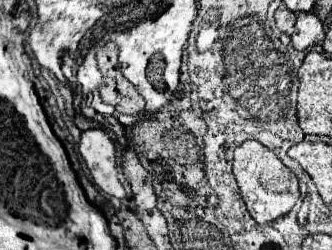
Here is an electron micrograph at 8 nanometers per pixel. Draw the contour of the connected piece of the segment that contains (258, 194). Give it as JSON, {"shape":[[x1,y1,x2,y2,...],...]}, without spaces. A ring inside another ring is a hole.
{"shape":[[244,141,236,151,234,151,234,175,242,193,242,199,248,207,248,213,258,221,258,223,272,223,278,217,288,215,298,197,298,179,296,175,262,143,258,141]]}

